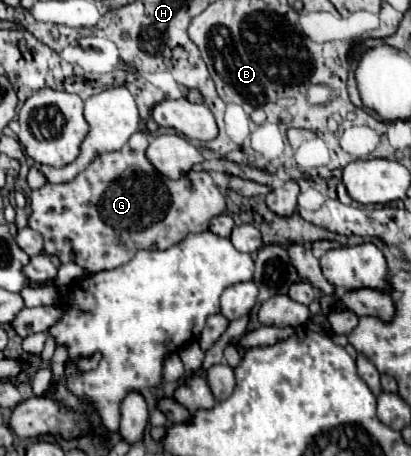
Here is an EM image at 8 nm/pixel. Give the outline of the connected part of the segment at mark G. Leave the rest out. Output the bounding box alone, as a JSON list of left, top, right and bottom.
[28,132,226,272]

